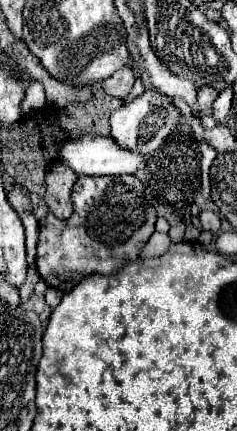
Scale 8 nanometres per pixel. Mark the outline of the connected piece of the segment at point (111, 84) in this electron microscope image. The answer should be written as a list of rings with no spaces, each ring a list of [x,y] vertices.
[[[122,69],[122,71],[116,71],[112,77],[108,77],[102,87],[108,95],[114,95],[118,99],[124,99],[130,89],[134,87],[134,81],[136,81],[136,75],[132,69]]]

